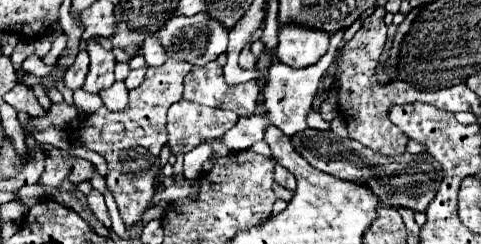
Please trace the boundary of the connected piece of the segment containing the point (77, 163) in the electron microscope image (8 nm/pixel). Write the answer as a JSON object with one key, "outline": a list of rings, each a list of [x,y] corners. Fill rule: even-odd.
{"outline":[[[73,160],[73,170],[71,174],[73,184],[77,185],[83,181],[89,181],[91,168],[93,168],[93,164],[87,162],[87,160]]]}

